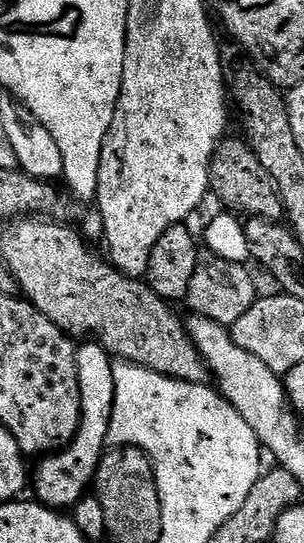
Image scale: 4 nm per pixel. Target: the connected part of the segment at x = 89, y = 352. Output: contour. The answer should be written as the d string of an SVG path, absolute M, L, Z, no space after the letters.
M82 342L76 347L76 378L80 382L80 402L82 421L78 432L70 443L49 453L37 461L38 469L32 472L33 499L45 508L70 510L82 501L91 491L98 464L101 462L108 445L108 426L112 418L112 406L116 398L114 381L115 361L96 342Z

